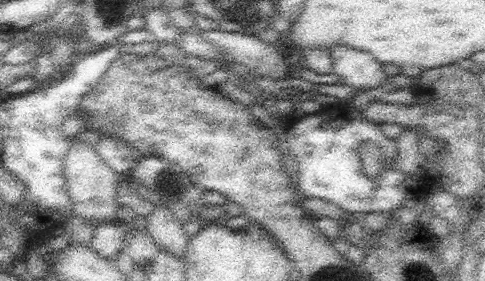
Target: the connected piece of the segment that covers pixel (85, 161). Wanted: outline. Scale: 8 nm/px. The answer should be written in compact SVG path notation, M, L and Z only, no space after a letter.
M77 136L69 138L69 148L65 162L65 179L73 203L72 217L80 216L91 225L104 225L105 222L115 220L121 209L116 201L116 194L124 175L119 175L103 161L95 145L81 142Z

